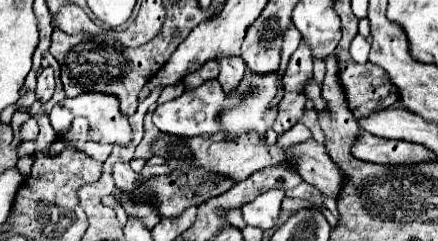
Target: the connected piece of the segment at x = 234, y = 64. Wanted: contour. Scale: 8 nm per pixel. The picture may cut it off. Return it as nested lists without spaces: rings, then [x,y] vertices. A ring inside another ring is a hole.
[[[217,58],[219,62],[219,82],[223,84],[223,90],[231,90],[239,84],[239,80],[245,74],[245,62],[241,58]]]

